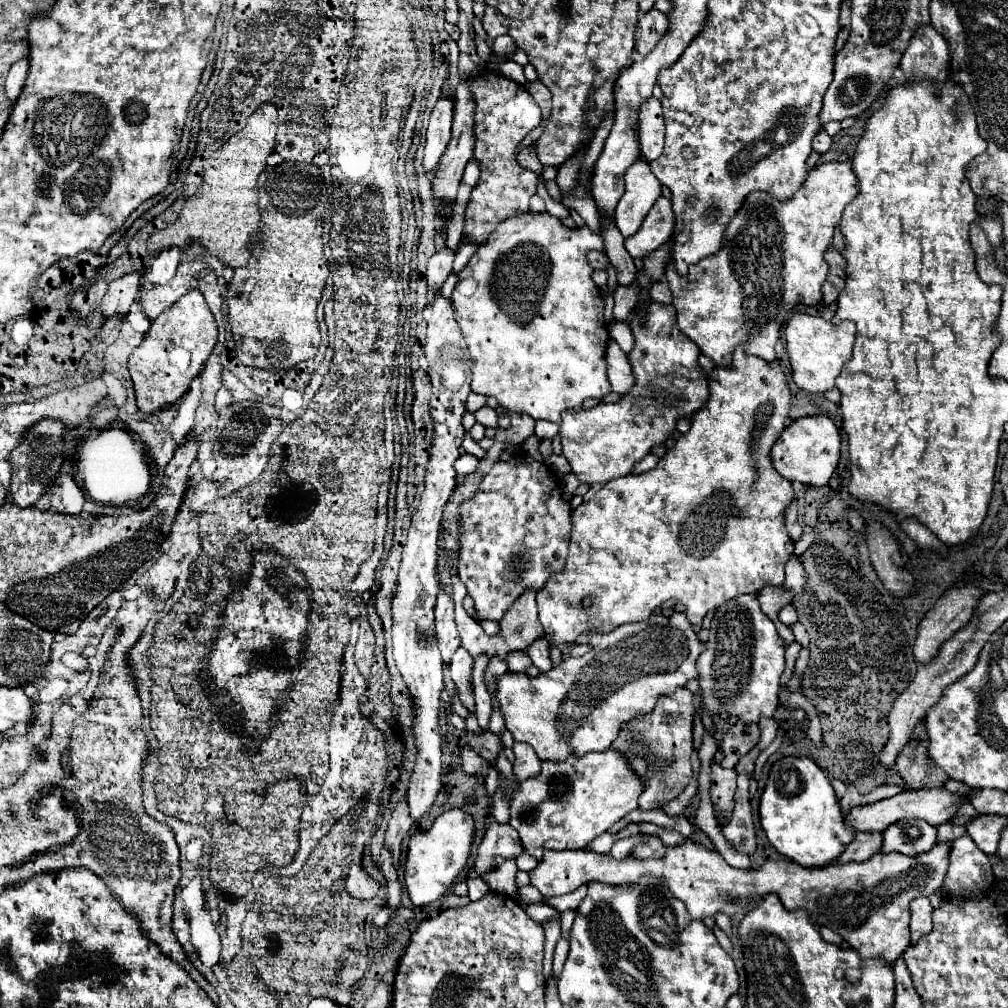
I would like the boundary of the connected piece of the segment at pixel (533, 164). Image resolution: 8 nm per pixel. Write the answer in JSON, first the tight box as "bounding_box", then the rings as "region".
{"bounding_box":[518,141,543,175],"region":[[[536,141],[534,143],[530,143],[528,147],[524,147],[520,153],[518,153],[518,163],[524,167],[524,169],[530,169],[530,171],[534,171],[537,175],[540,175],[543,172],[543,166],[540,161],[536,161],[536,155],[534,155],[534,151],[536,151]]]}

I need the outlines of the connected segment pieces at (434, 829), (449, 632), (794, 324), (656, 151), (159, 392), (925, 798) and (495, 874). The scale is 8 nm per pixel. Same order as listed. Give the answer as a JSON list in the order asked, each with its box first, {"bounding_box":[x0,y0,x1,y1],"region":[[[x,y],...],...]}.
[{"bounding_box":[404,807,474,907],"region":[[[460,807],[442,813],[428,831],[414,833],[410,837],[408,857],[404,863],[404,885],[408,889],[412,903],[422,907],[442,897],[458,879],[458,875],[466,869],[472,845],[474,845],[474,817]]]},{"bounding_box":[436,587,460,663],"region":[[[440,587],[436,603],[436,635],[442,651],[442,659],[448,663],[460,645],[460,635],[454,623],[454,599],[446,587]]]},{"bounding_box":[786,311,856,393],"region":[[[806,311],[794,313],[786,325],[786,347],[792,363],[794,383],[810,393],[824,393],[832,389],[844,363],[850,361],[854,345],[854,327],[856,325],[852,321],[832,325],[830,321],[824,321],[820,315],[810,315]]]},{"bounding_box":[640,99,664,163],"region":[[[648,99],[640,109],[640,145],[642,157],[650,163],[658,159],[664,151],[664,115],[658,99]]]},{"bounding_box":[128,291,218,413],"region":[[[188,291],[188,295],[182,295],[168,311],[164,311],[158,319],[152,321],[152,327],[144,335],[142,345],[138,345],[130,355],[128,369],[130,369],[132,381],[134,381],[138,407],[144,413],[154,413],[154,411],[162,409],[164,405],[178,401],[188,391],[190,381],[200,373],[200,369],[206,363],[206,359],[210,357],[216,341],[218,341],[218,327],[216,327],[212,311],[208,309],[204,295],[200,295],[200,291]]]},{"bounding_box":[846,789,960,833],"region":[[[922,789],[922,791],[902,791],[890,799],[882,799],[872,805],[856,807],[846,815],[846,827],[852,827],[854,831],[868,831],[868,833],[882,833],[888,825],[894,825],[900,819],[924,819],[930,825],[942,825],[946,823],[960,803],[960,797],[950,793],[948,789]]]},{"bounding_box":[482,861,518,897],"region":[[[504,861],[498,869],[486,873],[482,879],[490,885],[492,891],[514,897],[516,895],[516,889],[518,889],[516,887],[516,873],[518,873],[516,863],[514,861]]]}]

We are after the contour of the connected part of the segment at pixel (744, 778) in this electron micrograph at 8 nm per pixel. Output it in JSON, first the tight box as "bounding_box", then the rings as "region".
{"bounding_box":[722,775,756,855],"region":[[[738,775],[738,789],[736,789],[736,809],[732,815],[732,821],[722,827],[722,833],[726,841],[738,851],[752,855],[756,851],[756,833],[754,833],[754,823],[752,823],[752,809],[750,809],[750,799],[748,799],[748,785],[750,777],[748,775]]]}

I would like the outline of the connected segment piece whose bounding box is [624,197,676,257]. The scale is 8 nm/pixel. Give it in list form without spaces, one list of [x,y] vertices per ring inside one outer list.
[[[658,197],[646,215],[642,227],[636,235],[628,237],[624,247],[632,257],[644,257],[656,247],[660,247],[666,239],[670,239],[674,231],[676,217],[672,217],[672,201],[666,197]]]

